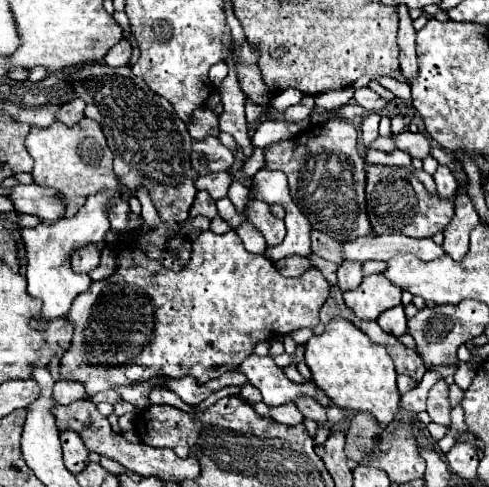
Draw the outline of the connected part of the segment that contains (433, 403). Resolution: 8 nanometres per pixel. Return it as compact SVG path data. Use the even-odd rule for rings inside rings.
M440 379L428 393L428 415L434 423L450 427L450 401L448 401L448 385Z

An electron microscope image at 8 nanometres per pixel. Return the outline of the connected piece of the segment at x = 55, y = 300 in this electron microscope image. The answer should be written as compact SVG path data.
M104 191L102 195L94 195L80 207L76 215L68 219L60 219L54 225L40 223L36 227L22 229L22 239L28 255L28 265L26 265L28 293L44 303L42 307L44 319L58 319L68 315L72 301L92 285L92 279L88 275L78 275L72 271L70 257L76 249L104 239L106 231L110 229L110 223L106 217L106 201L118 193L120 191Z

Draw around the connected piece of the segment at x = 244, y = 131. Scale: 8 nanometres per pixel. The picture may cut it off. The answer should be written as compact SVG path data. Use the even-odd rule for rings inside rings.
M226 59L228 63L228 77L220 83L220 97L222 97L222 105L224 105L224 113L220 115L220 129L222 132L230 133L238 145L246 150L246 157L250 158L254 147L251 139L248 137L248 125L246 125L246 117L244 117L244 101L246 95L242 93L236 75L234 75L234 65L230 59Z

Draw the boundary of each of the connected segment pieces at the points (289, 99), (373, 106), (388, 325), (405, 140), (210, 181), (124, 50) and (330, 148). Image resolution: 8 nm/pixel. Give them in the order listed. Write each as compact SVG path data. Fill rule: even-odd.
M290 89L290 91L282 91L276 99L274 99L274 109L276 111L284 111L288 105L298 105L302 101L302 93L296 91L296 89Z
M362 87L362 89L356 89L354 91L354 101L364 107L366 111L380 111L388 105L388 101L384 101L378 93L374 93L372 89L368 87Z
M402 305L384 311L384 313L376 319L376 323L378 323L386 333L390 333L390 335L394 335L394 337L400 337L400 335L406 333L406 315L404 315Z
M404 129L404 131L398 133L398 135L390 135L390 139L394 141L394 145L396 145L400 151L406 151L406 153L412 155L412 157L424 159L424 157L430 155L430 139L424 137L422 133L412 133L412 131Z
M206 173L206 175L196 179L196 187L208 191L212 199L224 197L228 193L230 183L232 183L232 175L230 173Z
M122 39L118 45L114 45L114 49L110 49L110 53L106 55L104 63L112 65L112 67L128 65L130 57L132 57L132 47L130 47L130 43L126 39Z
M338 119L338 125L330 121L316 125L308 133L300 133L294 139L272 143L264 151L264 159L266 169L282 171L288 177L292 199L314 229L338 243L358 237L358 223L368 219L364 197L366 161L358 153L358 133L350 121Z

